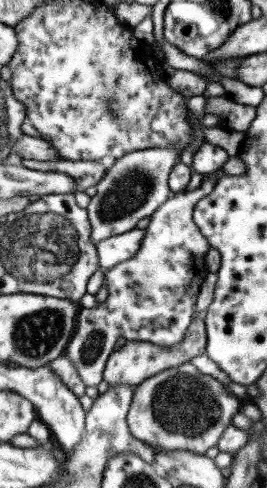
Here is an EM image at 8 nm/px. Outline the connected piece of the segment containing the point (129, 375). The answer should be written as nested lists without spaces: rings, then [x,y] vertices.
[[[195,317],[191,320],[189,327],[186,329],[183,339],[173,347],[157,347],[149,342],[144,341],[126,341],[119,349],[112,351],[105,362],[103,368],[102,380],[107,385],[129,384],[131,389],[135,389],[137,384],[146,380],[165,369],[177,367],[185,361],[190,361],[195,355],[199,355],[205,351],[205,335],[204,320]]]

